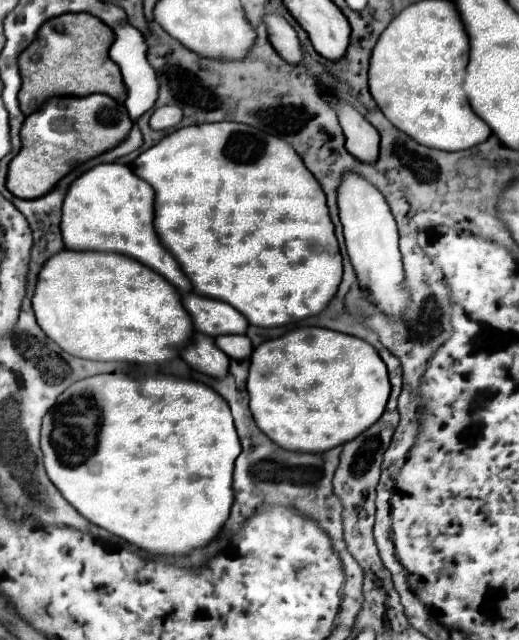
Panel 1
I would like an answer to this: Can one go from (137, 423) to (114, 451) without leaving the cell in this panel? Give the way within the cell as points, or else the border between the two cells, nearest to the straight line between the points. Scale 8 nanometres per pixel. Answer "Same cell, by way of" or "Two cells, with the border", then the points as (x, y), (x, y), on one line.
Same cell, by way of (122, 437)

